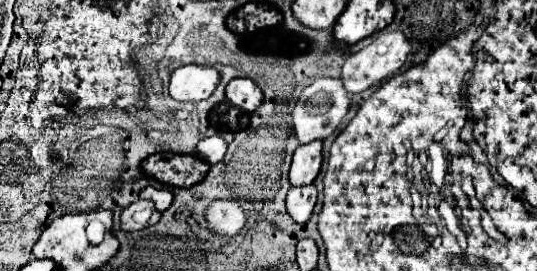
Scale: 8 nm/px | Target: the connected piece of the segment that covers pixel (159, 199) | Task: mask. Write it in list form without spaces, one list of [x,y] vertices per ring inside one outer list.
[[[147,186],[145,190],[141,190],[139,196],[153,200],[153,202],[155,202],[155,208],[157,208],[159,212],[165,212],[165,210],[171,206],[171,202],[173,202],[173,192],[167,190],[167,188],[153,188],[153,186]]]

